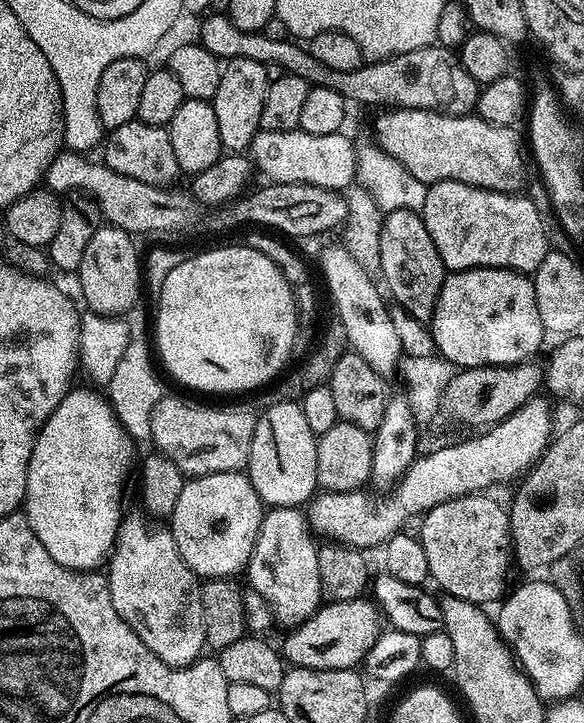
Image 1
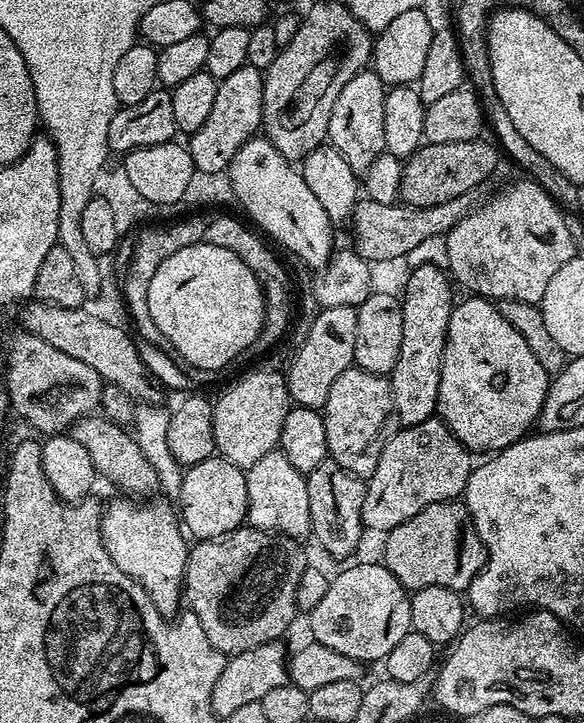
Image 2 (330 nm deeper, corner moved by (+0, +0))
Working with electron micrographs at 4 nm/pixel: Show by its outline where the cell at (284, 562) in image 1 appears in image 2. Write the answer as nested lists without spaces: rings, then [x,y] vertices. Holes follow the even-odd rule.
[[[282,451],[265,454],[254,466],[246,469],[248,495],[247,523],[265,532],[275,532],[285,538],[304,538],[312,530],[310,522],[310,494],[305,473],[290,466],[290,458]]]

